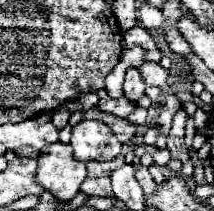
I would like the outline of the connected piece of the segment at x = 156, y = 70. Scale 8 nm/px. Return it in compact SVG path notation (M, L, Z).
M142 64L138 70L140 70L140 76L146 82L146 86L162 86L162 84L166 84L168 72L160 64Z

